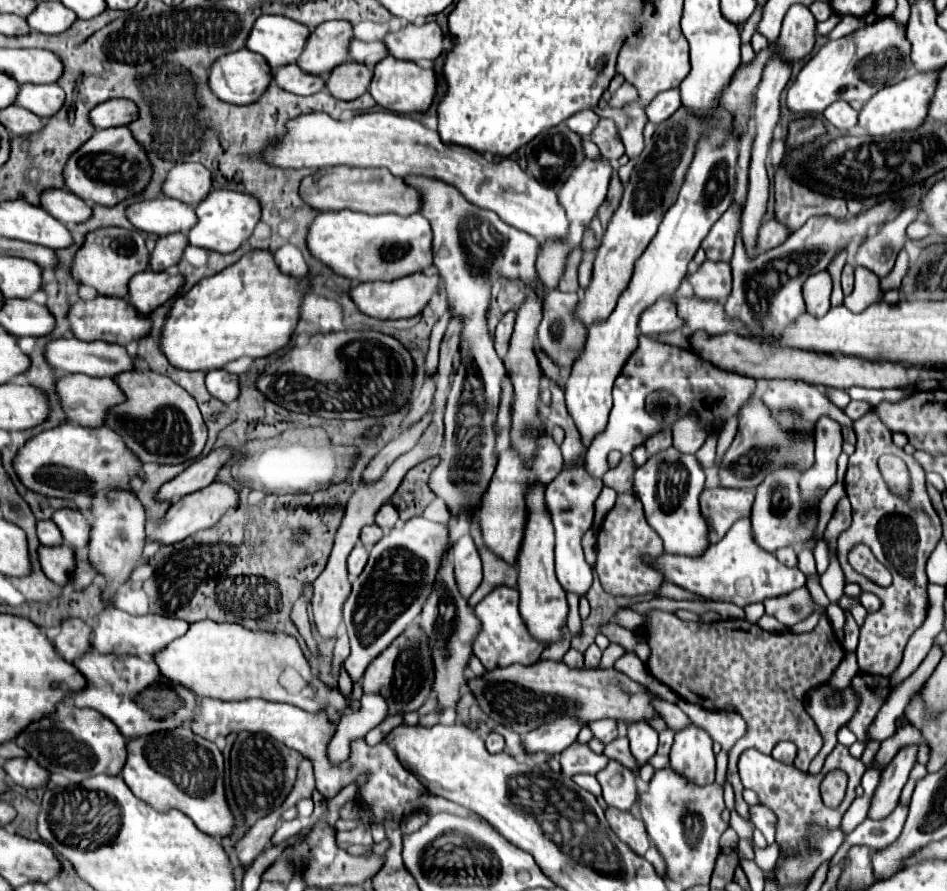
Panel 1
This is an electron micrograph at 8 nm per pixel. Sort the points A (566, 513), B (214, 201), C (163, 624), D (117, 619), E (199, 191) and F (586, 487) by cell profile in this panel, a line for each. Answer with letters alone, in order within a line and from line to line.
A F
B
C D
E

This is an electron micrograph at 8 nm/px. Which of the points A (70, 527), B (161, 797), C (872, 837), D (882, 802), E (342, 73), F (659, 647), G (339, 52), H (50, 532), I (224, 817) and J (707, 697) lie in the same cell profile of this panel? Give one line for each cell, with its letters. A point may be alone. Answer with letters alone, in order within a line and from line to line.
A
B I
C
D
E
F J
G
H

